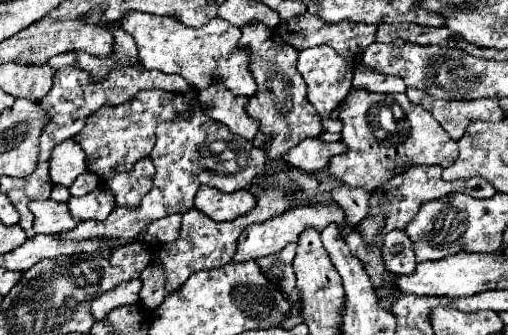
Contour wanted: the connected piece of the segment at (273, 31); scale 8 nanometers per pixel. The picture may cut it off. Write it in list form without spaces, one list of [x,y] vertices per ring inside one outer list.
[[[245,24],[241,28],[243,36],[239,46],[247,46],[251,48],[251,72],[257,80],[257,92],[253,98],[249,98],[245,110],[251,118],[259,118],[261,126],[259,130],[263,134],[267,134],[271,138],[271,146],[267,148],[267,158],[271,162],[279,162],[285,168],[285,174],[297,184],[297,190],[305,196],[305,198],[313,198],[319,182],[313,174],[303,172],[299,168],[289,166],[283,160],[283,152],[287,152],[289,148],[297,146],[301,140],[309,138],[309,136],[321,136],[323,128],[321,128],[321,116],[315,112],[315,108],[311,106],[311,102],[307,100],[307,88],[303,78],[299,76],[297,68],[295,68],[295,60],[297,60],[297,50],[291,48],[281,34],[277,32],[277,28],[269,28],[265,24]]]

